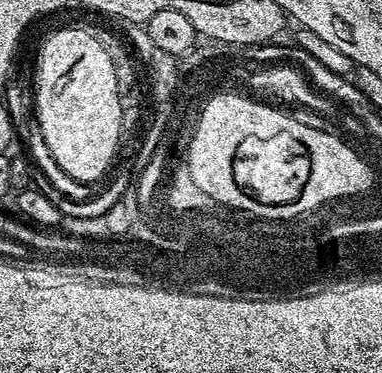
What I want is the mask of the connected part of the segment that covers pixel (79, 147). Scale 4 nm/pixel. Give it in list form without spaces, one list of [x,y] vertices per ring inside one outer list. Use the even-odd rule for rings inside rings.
[[[56,30],[44,42],[44,54],[36,58],[36,86],[34,85],[34,97],[36,100],[36,120],[42,136],[46,140],[46,148],[54,156],[56,163],[60,165],[61,171],[68,174],[79,182],[99,182],[100,170],[103,166],[108,166],[108,158],[111,150],[117,143],[118,134],[122,131],[124,122],[124,106],[120,103],[122,91],[118,88],[118,80],[114,76],[114,64],[106,52],[103,41],[99,37],[95,38],[92,34],[87,34],[84,30]]]

